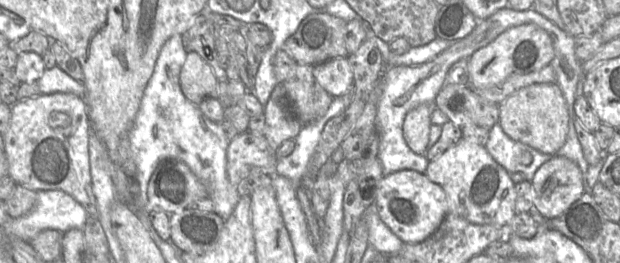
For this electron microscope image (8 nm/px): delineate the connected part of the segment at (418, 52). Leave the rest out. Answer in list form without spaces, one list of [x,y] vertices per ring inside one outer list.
[[[368,26],[366,38],[372,40],[376,44],[377,48],[381,52],[385,67],[398,65],[413,66],[423,64],[433,59],[445,50],[451,43],[447,40],[436,37],[433,41],[426,45],[410,47],[405,53],[397,55],[391,53],[388,43],[378,38]]]

